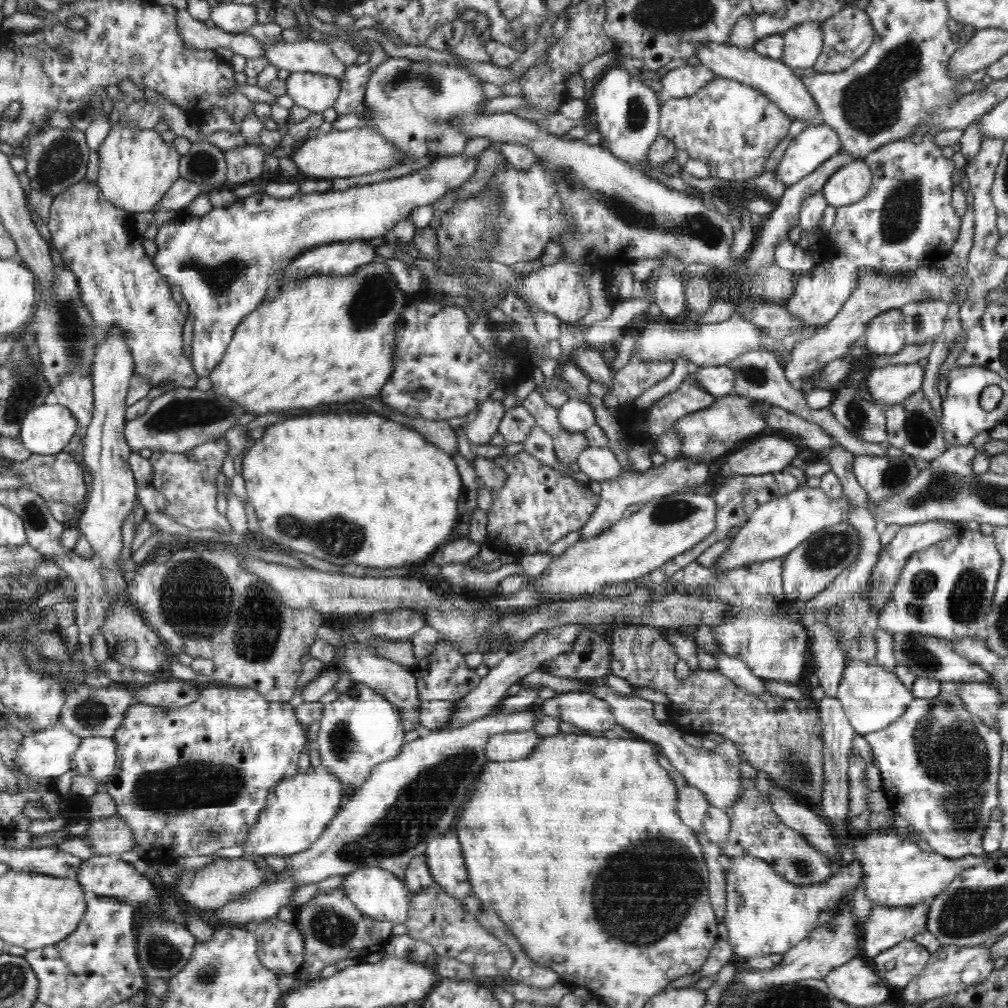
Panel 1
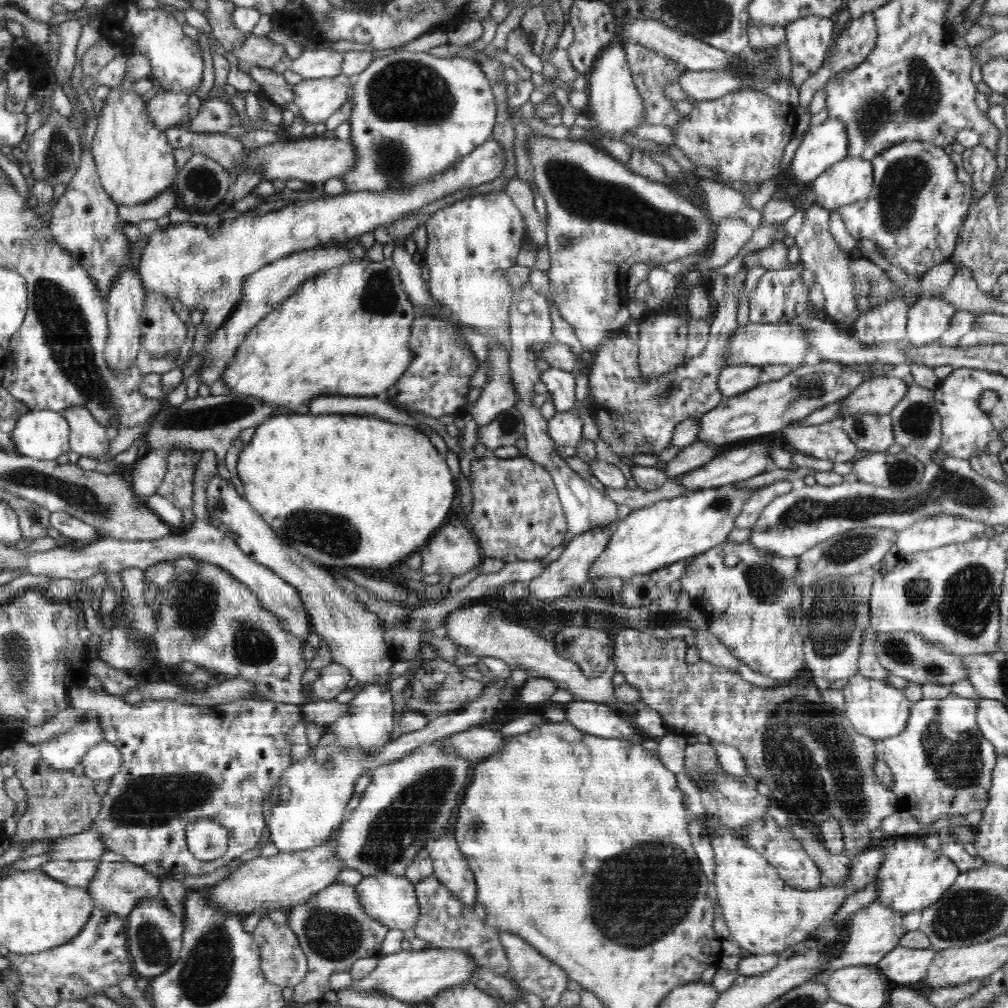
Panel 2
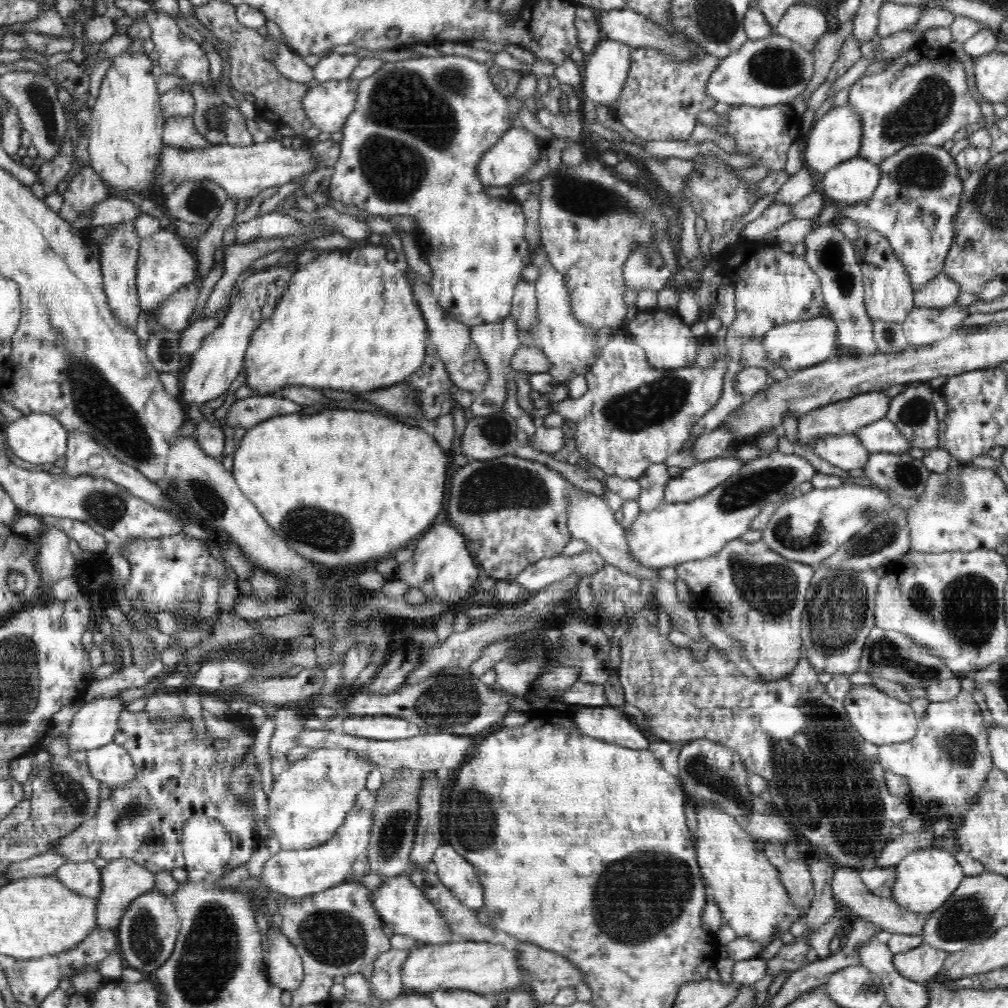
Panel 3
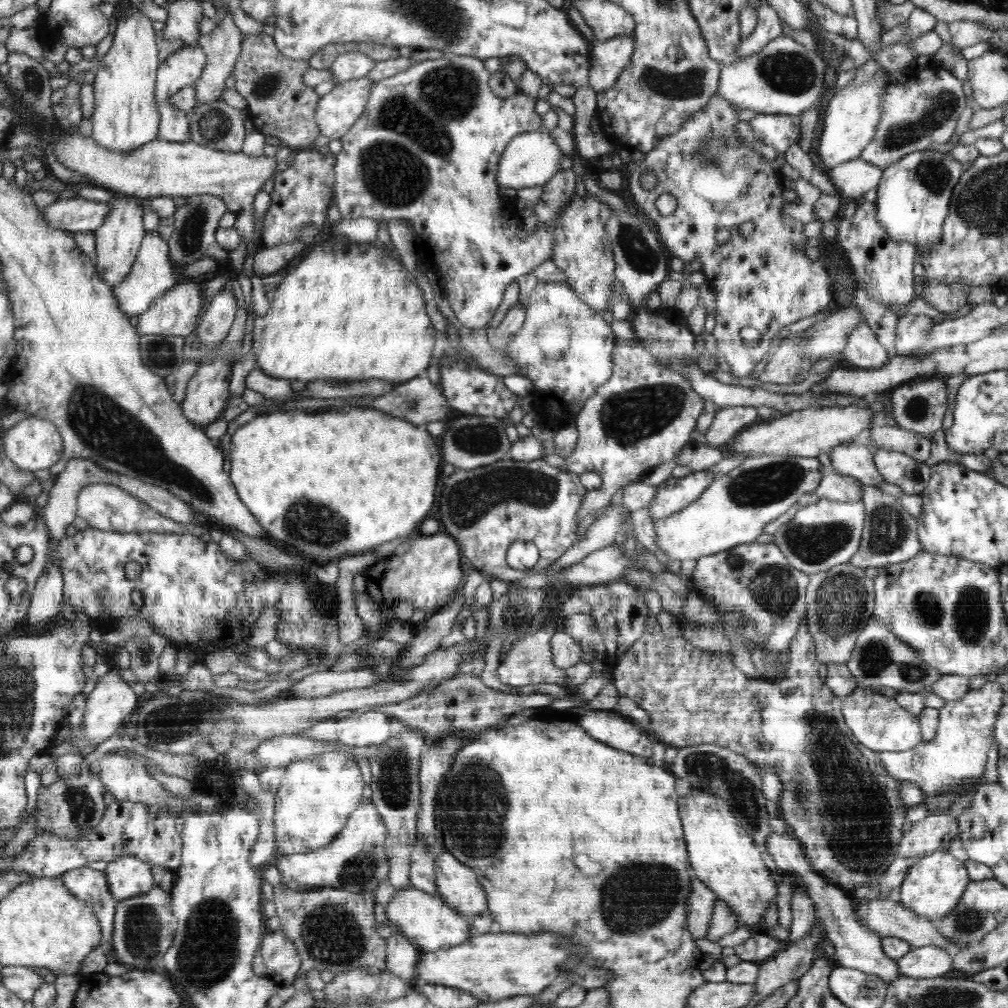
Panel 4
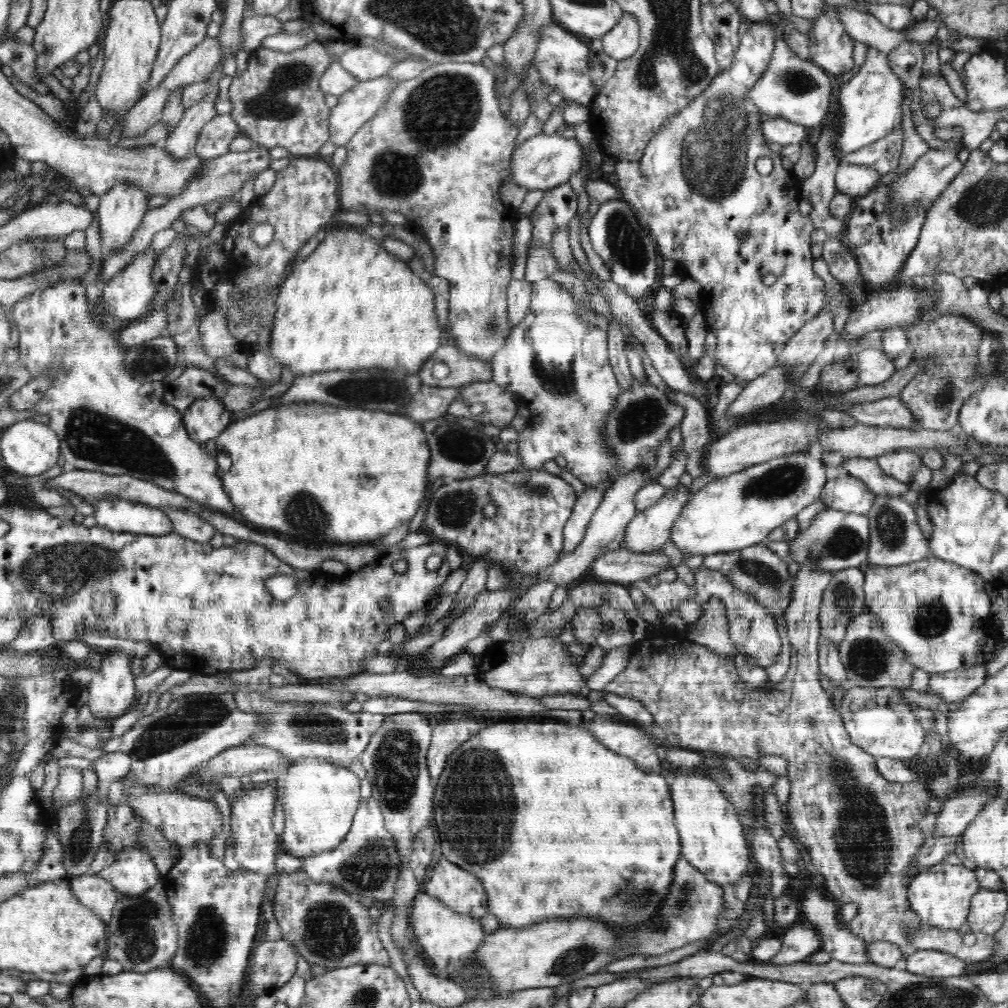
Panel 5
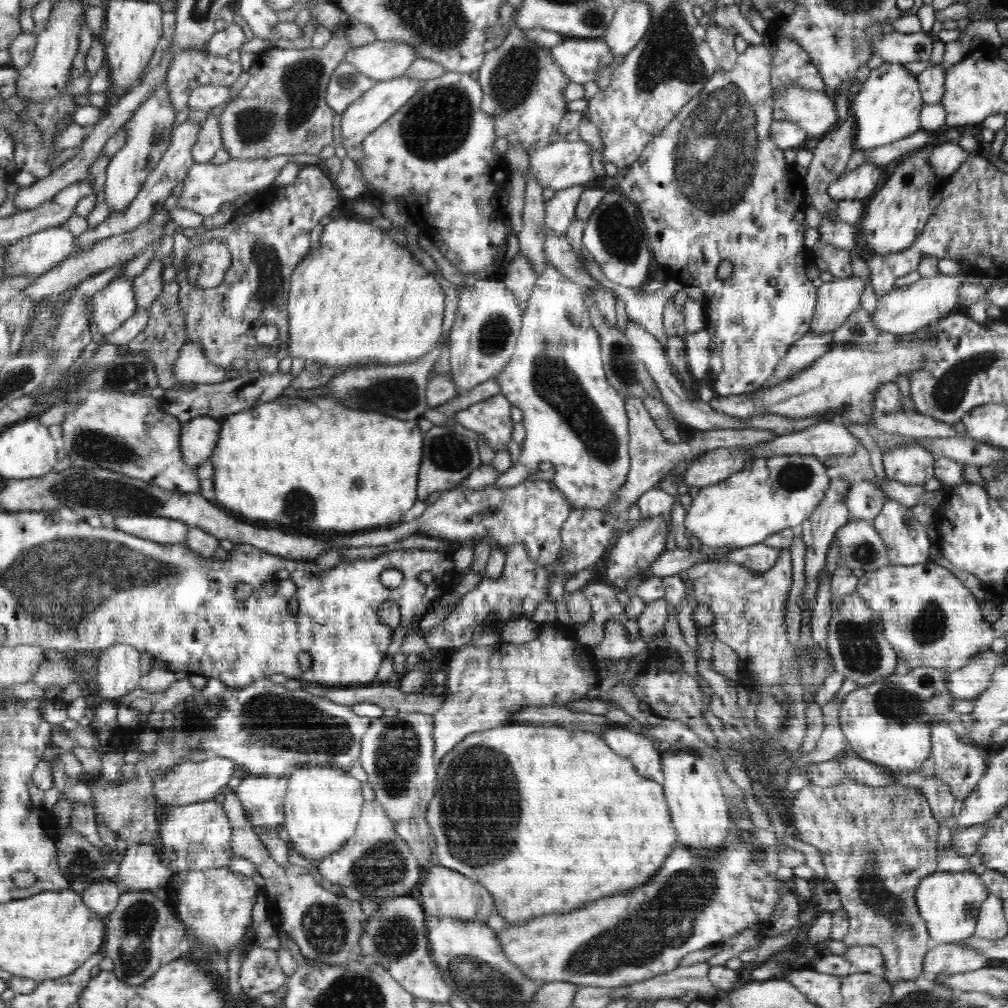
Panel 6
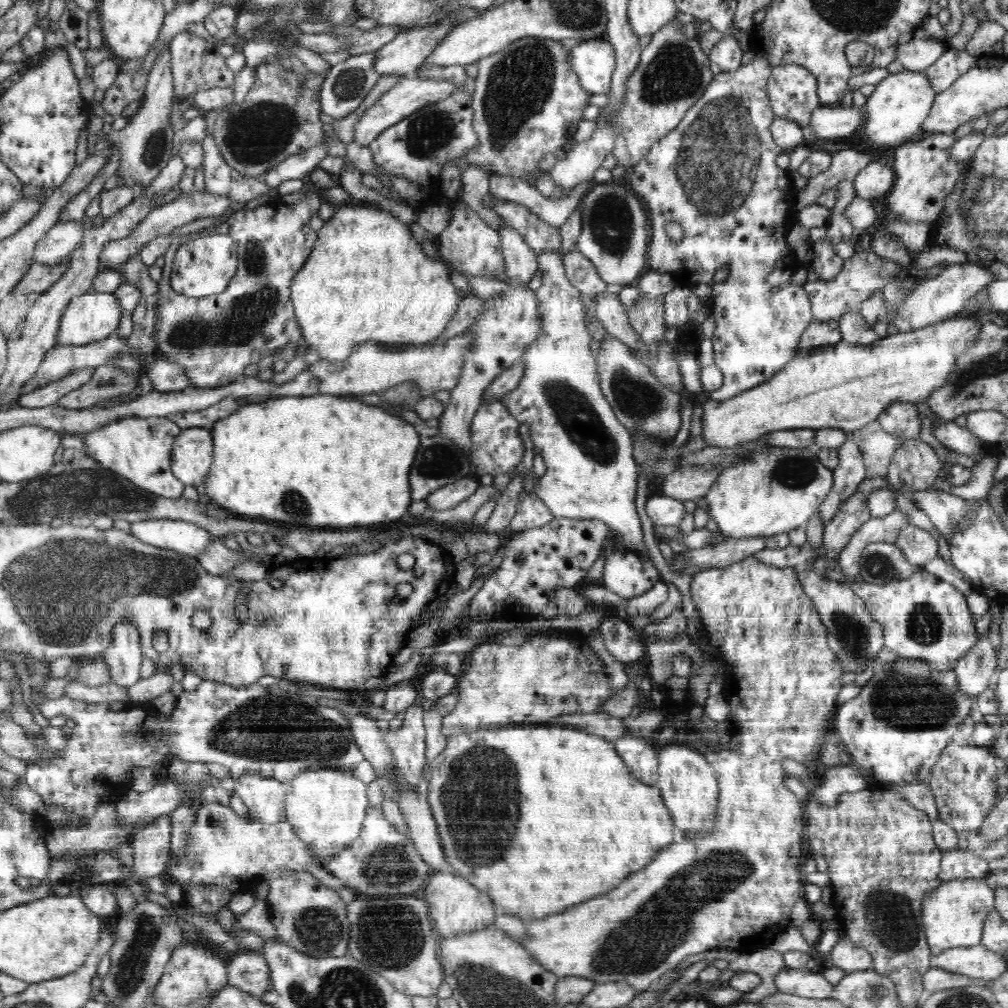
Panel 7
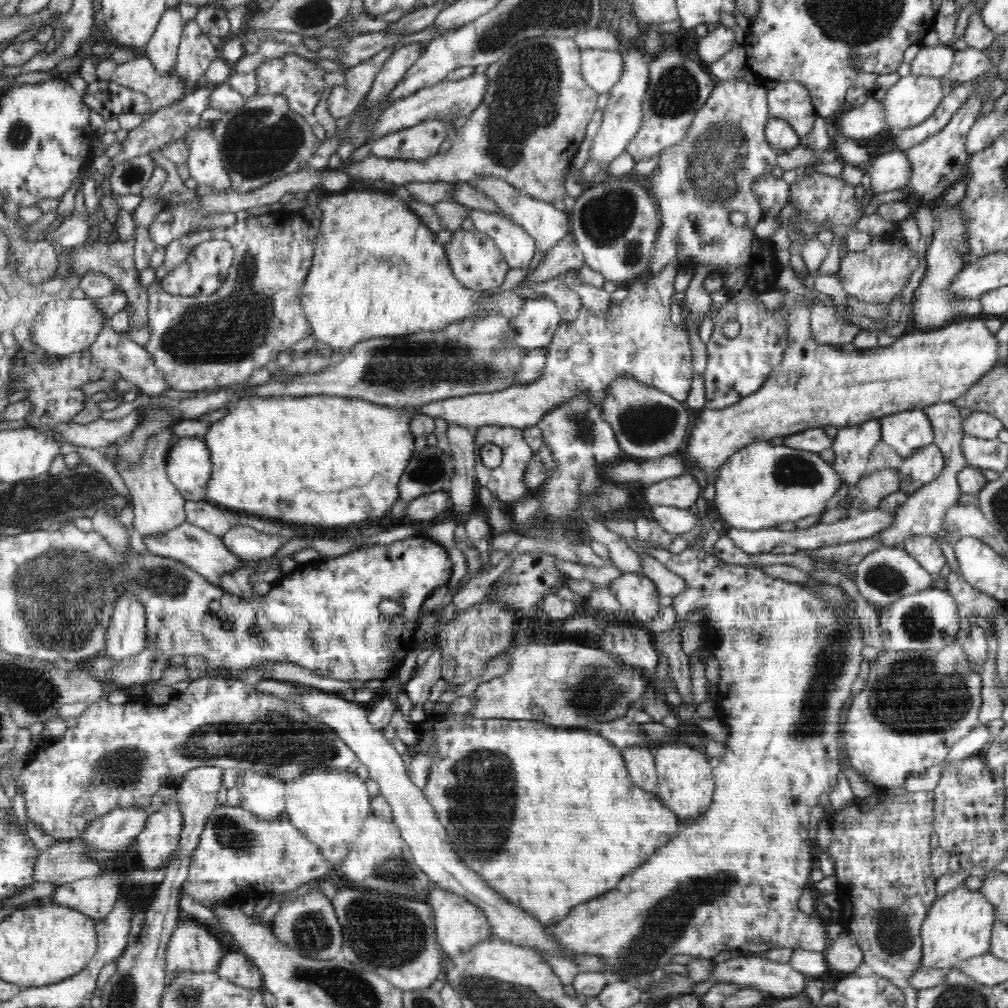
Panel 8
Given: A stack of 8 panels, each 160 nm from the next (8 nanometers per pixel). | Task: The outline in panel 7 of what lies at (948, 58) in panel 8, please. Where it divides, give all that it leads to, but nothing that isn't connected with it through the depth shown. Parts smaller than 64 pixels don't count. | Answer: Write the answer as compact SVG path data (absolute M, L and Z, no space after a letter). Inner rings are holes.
M913 37L908 43L898 44L896 60L905 70L923 73L947 51L948 46L934 39Z

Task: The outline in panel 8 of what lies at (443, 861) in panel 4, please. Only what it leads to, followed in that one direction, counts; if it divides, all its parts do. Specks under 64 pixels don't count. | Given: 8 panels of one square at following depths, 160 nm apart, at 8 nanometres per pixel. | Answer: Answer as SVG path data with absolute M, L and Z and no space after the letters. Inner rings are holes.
M432 885L427 894L426 902L433 910L437 941L445 956L464 954L466 950L474 948L478 942L482 942L482 940L488 938L488 936L493 935L492 927L483 910L475 904L468 902L465 898L459 896L459 894L446 892Z

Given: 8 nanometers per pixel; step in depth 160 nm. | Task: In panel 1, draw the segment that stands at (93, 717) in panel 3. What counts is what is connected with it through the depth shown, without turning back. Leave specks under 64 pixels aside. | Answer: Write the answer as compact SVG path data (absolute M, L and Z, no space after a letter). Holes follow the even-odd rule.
M60 721L48 728L31 731L22 738L22 744L16 752L16 765L24 775L38 781L42 786L44 781L61 777L62 774L74 768L74 754L80 746L80 740L82 737L70 732Z

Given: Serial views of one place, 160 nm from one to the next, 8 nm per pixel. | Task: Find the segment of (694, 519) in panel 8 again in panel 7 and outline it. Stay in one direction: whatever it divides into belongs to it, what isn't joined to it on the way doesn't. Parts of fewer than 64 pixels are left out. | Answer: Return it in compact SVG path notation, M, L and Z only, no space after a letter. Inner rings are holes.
M662 494L647 499L645 509L653 524L658 526L679 526L686 514L682 501Z

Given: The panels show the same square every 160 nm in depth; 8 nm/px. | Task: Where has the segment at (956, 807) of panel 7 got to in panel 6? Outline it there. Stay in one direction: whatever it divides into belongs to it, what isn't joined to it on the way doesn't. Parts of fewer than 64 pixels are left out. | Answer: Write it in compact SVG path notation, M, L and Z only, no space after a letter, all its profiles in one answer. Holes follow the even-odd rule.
M936 720L934 724L930 724L930 733L932 733L931 754L934 757L934 774L942 782L947 783L948 790L954 798L963 800L968 798L986 772L988 754L984 748L970 744L965 738L959 738L948 720Z

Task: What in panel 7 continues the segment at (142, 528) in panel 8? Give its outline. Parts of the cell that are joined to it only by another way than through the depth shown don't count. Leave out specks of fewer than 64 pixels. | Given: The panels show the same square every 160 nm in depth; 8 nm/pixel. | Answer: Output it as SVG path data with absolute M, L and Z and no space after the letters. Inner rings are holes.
M152 416L152 418L124 418L112 422L96 432L76 434L87 446L87 455L98 461L104 468L113 470L120 476L156 496L180 498L184 490L171 471L172 444L180 434L180 427L169 418Z

